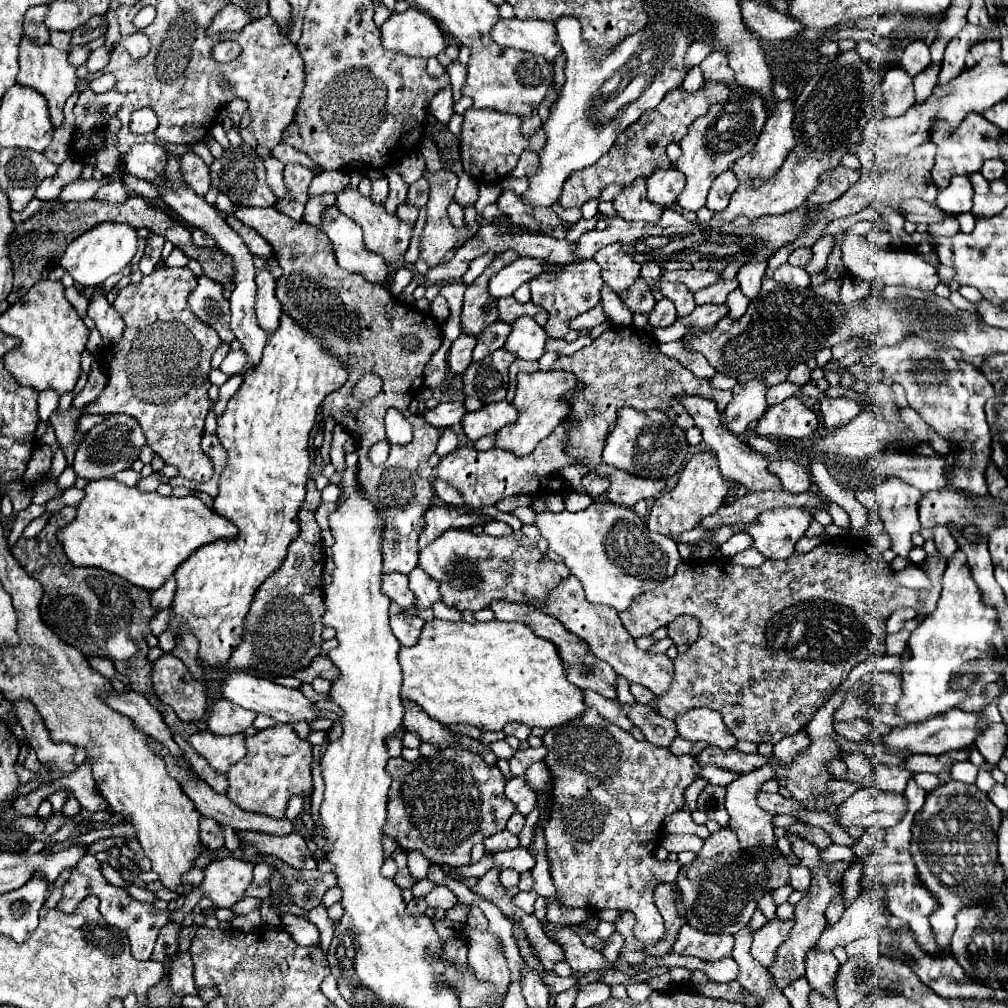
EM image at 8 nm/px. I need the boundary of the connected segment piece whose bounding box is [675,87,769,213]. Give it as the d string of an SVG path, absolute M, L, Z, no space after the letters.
M733 87L729 97L731 99L727 103L713 105L707 111L707 115L697 117L689 125L687 135L679 143L683 153L675 161L675 167L681 173L685 173L687 183L685 183L685 189L681 191L681 195L677 197L677 205L685 211L695 213L701 207L705 207L705 199L707 199L713 179L719 173L727 171L735 159L739 159L741 155L747 155L755 147L761 127L765 125L765 121L769 117L769 115L765 115L765 105L761 103L761 97L753 95L753 91L741 91L741 87Z

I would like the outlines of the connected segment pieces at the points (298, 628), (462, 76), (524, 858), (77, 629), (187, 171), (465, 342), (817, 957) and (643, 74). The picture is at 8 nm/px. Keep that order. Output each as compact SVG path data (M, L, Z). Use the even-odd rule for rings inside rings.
M313 479L307 481L307 495L305 495L305 501L299 509L299 525L301 525L301 531L297 535L297 539L293 539L287 547L287 555L283 559L283 565L269 575L269 579L257 589L255 593L255 599L251 603L251 611L247 613L247 619L245 619L245 635L243 635L243 641L241 645L233 651L227 667L229 669L249 669L249 665L253 665L255 669L261 669L263 673L293 673L301 667L307 667L311 663L311 659L321 651L321 611L323 609L323 603L321 603L321 591L323 591L323 585L321 585L321 575L323 575L323 567L325 567L325 561L323 561L323 545L321 545L321 529L315 521L315 509L319 507L321 503L321 491L315 487Z
M455 61L455 63L451 63L451 65L447 67L447 73L449 73L449 77L451 77L453 97L459 99L459 97L461 97L461 89L463 89L465 79L467 79L467 69L465 69L459 61Z
M511 849L511 851L501 851L501 853L495 853L491 855L493 859L493 867L499 867L499 869L515 869L519 873L523 871L529 871L535 863L533 855L529 855L527 849Z
M63 507L57 515L53 515L49 519L45 529L37 537L33 537L33 539L19 537L17 543L11 547L11 553L23 565L23 569L33 579L37 579L45 589L45 595L41 599L43 621L67 645L81 649L87 657L109 657L115 663L115 667L119 669L119 673L129 677L131 689L137 693L143 693L147 697L147 701L157 711L163 713L163 719L169 725L175 743L181 747L181 751L189 759L193 771L207 785L211 785L217 793L225 793L225 785L227 785L225 773L213 771L187 743L189 735L193 731L195 733L199 731L197 725L179 721L175 711L171 707L167 707L165 703L161 703L153 693L153 681L151 681L153 663L147 659L147 653L149 653L147 637L151 635L151 619L157 615L159 609L151 605L149 591L135 587L129 581L125 581L113 573L101 571L101 569L75 567L65 557L61 543L57 543L57 539L55 539L55 533L61 527L65 527L69 521L73 521L73 515L75 515L75 507ZM101 607L103 607L103 611L101 611Z
M185 153L181 157L181 173L187 181L187 185L195 191L195 195L203 197L209 191L209 173L207 173L207 165L205 161L197 155L197 153Z
M459 335L453 341L449 355L447 355L447 367L451 373L463 373L469 367L475 343L477 343L477 339L469 337L469 335Z
M815 949L807 955L807 973L805 979L809 981L811 989L821 993L825 999L835 999L835 979L837 979L839 961L833 955L817 953Z
M569 15L559 17L553 25L557 33L555 43L565 53L565 69L563 69L565 85L563 85L561 97L551 109L549 121L543 125L547 133L547 143L545 143L545 149L539 153L541 157L539 173L529 177L529 191L523 195L523 199L529 205L539 205L539 207L549 207L557 203L561 195L561 187L573 171L593 165L603 153L611 149L611 145L615 143L621 131L625 131L631 123L635 123L643 111L657 107L671 89L677 89L683 83L687 75L685 53L691 45L691 37L685 27L653 21L645 29L641 29L637 35L625 37L621 43L611 47L611 51L607 51L605 55L597 55L593 47L581 37L581 23L575 17L569 17Z

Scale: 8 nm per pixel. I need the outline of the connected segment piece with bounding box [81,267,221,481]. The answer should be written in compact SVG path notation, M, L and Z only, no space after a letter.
M163 267L143 277L139 283L129 283L127 287L119 291L113 307L125 319L125 331L123 331L123 337L115 345L99 349L109 381L107 381L107 387L101 391L101 395L93 403L81 409L81 415L127 413L135 417L143 427L147 445L167 465L175 465L179 473L189 481L209 481L213 477L213 463L201 449L201 437L205 433L205 417L211 405L209 395L207 395L211 387L211 381L209 381L211 357L215 349L221 345L221 339L213 327L205 325L189 309L187 299L195 287L197 287L197 277L187 267L183 269Z

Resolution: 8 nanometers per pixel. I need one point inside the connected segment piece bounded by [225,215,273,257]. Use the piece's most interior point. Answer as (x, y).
(256, 243)

